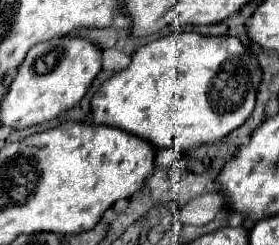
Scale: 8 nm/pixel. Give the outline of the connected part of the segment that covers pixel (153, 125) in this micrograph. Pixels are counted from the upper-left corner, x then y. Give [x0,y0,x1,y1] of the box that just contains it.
[92,31,262,153]

